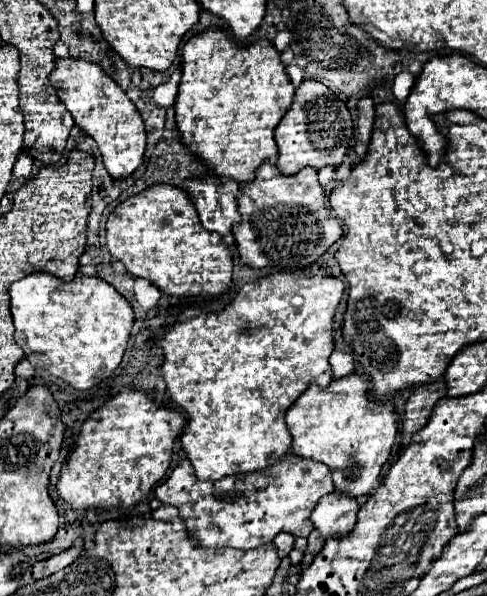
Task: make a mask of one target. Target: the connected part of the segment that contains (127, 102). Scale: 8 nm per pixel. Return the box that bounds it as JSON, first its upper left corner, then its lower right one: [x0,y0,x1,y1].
[49,57,145,179]

